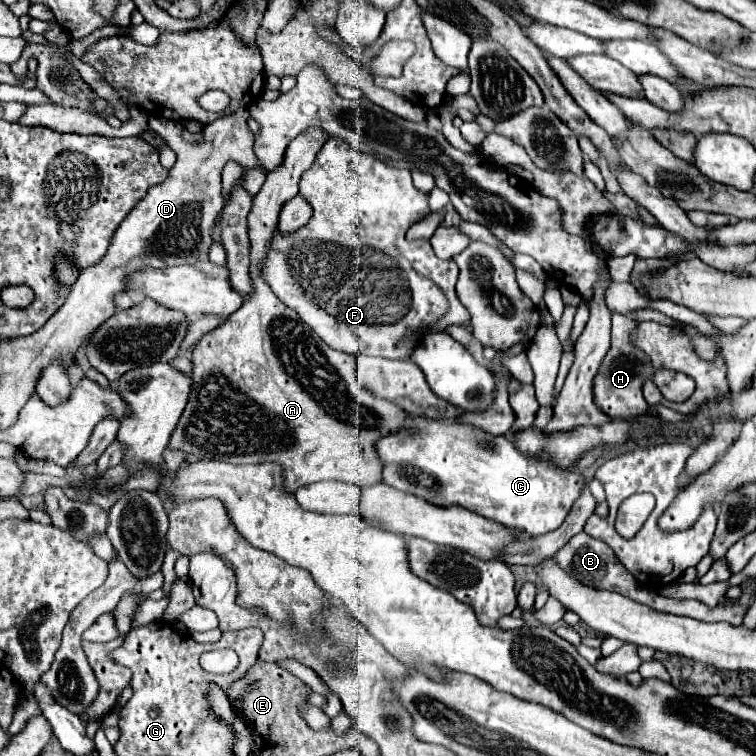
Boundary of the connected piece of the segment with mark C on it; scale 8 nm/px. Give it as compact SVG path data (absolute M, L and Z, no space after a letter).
M414 419L410 425L414 427L408 433L384 437L378 443L380 459L386 463L384 481L438 507L458 505L506 527L522 527L536 537L558 529L586 487L580 473L518 453L506 437L492 437L462 423Z

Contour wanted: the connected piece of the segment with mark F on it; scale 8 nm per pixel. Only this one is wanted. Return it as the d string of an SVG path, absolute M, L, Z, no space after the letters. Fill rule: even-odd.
M332 137L318 151L314 161L316 169L310 169L312 209L314 209L312 217L296 233L290 235L276 233L266 259L266 267L262 269L262 275L276 293L276 297L288 307L296 309L300 319L308 323L314 329L314 333L322 337L322 341L326 341L332 349L346 351L350 355L362 353L384 359L400 359L400 361L410 359L414 347L418 347L422 335L426 335L428 330L441 332L448 325L468 325L470 313L466 311L466 307L462 307L454 291L458 279L458 265L454 261L440 261L434 255L432 245L424 239L408 241L406 235L390 235L390 239L394 239L394 247L390 245L390 241L382 239L382 227L408 227L404 219L424 219L430 213L428 193L414 187L410 171L390 167L376 155L354 151L354 147L350 147L346 141ZM438 287L442 287L448 299L448 307Z

